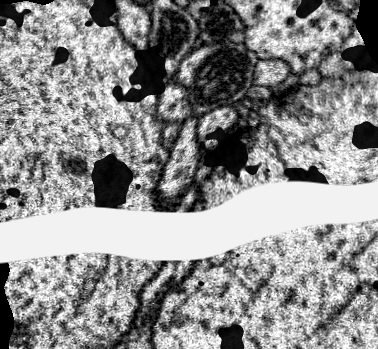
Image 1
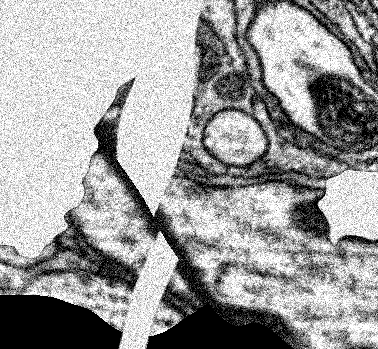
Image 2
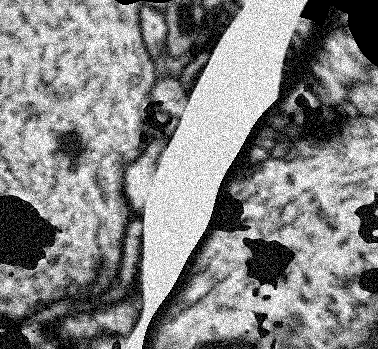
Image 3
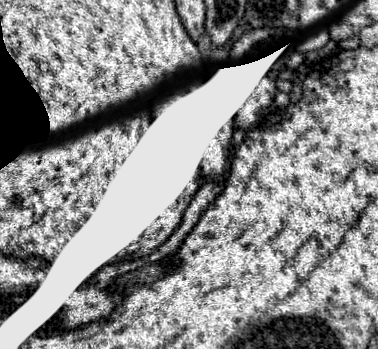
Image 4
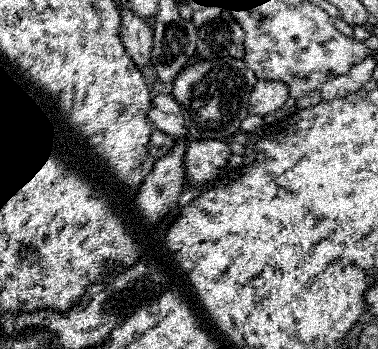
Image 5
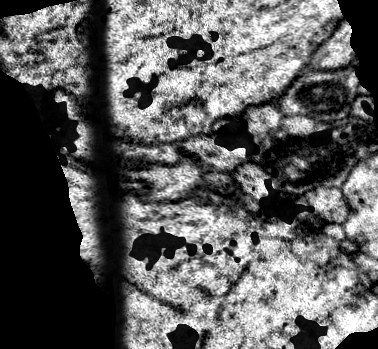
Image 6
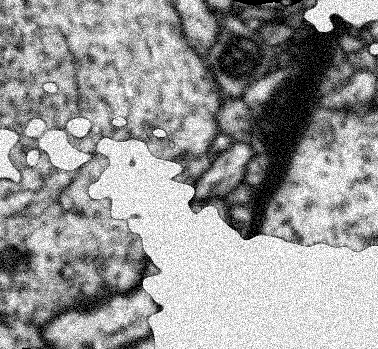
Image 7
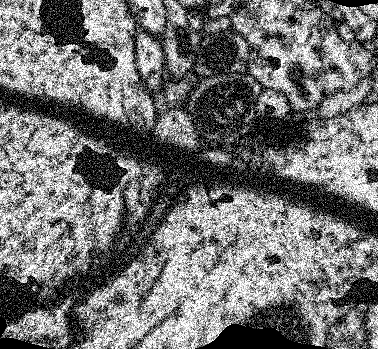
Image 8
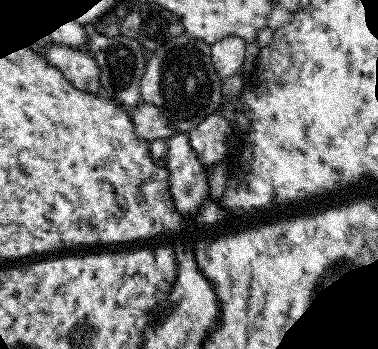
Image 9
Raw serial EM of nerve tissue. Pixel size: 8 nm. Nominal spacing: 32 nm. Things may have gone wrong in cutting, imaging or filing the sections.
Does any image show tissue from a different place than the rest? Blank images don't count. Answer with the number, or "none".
2

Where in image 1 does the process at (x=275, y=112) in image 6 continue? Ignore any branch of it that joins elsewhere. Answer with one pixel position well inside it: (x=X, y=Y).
(x=172, y=104)

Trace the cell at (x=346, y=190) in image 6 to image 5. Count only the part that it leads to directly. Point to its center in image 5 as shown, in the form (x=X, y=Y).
(x=288, y=41)

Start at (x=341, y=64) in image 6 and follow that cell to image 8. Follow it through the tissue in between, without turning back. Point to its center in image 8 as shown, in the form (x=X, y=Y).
(x=152, y=63)

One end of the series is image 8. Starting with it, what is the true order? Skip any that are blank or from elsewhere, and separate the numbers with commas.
8, 3, 4, 5, 1, 9, 7, 6

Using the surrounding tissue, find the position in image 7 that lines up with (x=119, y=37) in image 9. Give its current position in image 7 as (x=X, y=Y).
(x=258, y=34)

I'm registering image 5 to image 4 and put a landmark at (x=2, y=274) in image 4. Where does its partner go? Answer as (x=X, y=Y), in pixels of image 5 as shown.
(x=6, y=325)

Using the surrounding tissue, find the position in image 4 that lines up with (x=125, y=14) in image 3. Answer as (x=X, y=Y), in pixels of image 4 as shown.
(x=162, y=0)

